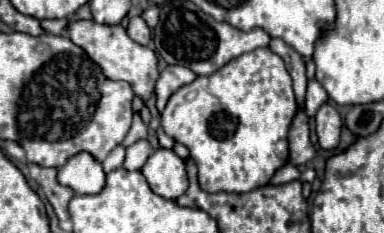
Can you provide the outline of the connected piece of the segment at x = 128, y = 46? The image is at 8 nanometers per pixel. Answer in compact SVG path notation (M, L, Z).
M94 19L70 21L66 27L66 35L72 43L88 53L88 57L102 67L104 75L114 81L126 81L134 89L134 93L146 101L154 93L154 83L158 79L158 59L150 47L134 43L122 25L100 25Z

